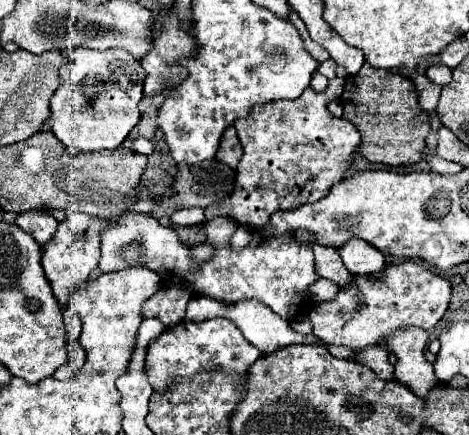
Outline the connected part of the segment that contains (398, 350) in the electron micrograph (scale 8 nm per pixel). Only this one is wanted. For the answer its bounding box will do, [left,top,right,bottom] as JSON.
[380,326,440,398]

